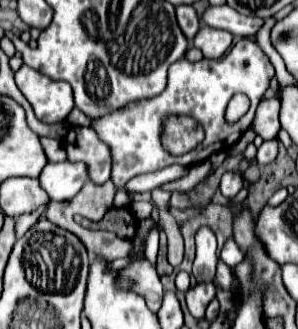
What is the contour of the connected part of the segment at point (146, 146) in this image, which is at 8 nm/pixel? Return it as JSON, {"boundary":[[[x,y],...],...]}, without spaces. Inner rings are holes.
{"boundary":[[[243,37],[237,41],[227,55],[221,59],[201,59],[197,63],[191,63],[187,59],[179,59],[169,67],[167,75],[167,87],[161,95],[151,99],[133,101],[117,111],[111,111],[99,119],[91,119],[91,129],[99,135],[99,139],[109,147],[113,169],[111,169],[111,181],[117,185],[117,189],[123,189],[125,183],[141,173],[151,173],[163,167],[169,167],[173,163],[179,165],[195,165],[201,161],[207,161],[217,151],[227,151],[231,145],[235,145],[249,123],[255,117],[255,109],[259,101],[263,99],[263,93],[269,87],[269,81],[275,77],[275,69],[269,61],[269,57],[263,53],[263,49],[251,39]],[[235,93],[245,93],[251,99],[249,111],[233,125],[225,121],[225,107],[229,99]],[[177,113],[193,113],[201,125],[205,125],[205,141],[193,149],[193,153],[185,153],[185,157],[177,157],[167,153],[161,143],[163,132],[163,118]]]}

